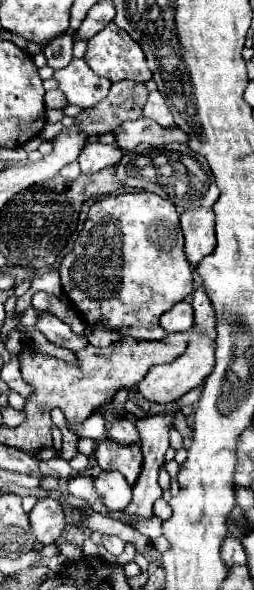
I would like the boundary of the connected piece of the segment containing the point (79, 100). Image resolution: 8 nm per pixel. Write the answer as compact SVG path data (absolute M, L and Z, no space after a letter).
M73 58L67 68L55 72L55 78L59 82L59 90L65 92L69 104L77 104L81 108L91 108L101 102L111 86L107 78L95 76L93 70L87 68L87 62L83 58Z

